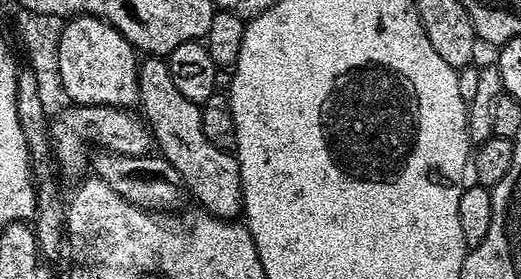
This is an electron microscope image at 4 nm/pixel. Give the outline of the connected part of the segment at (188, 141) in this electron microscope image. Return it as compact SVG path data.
M145 57L139 67L138 106L152 132L155 149L179 172L187 193L191 197L193 194L207 213L225 220L239 219L244 209L244 186L240 183L240 165L236 163L235 153L214 148L214 144L206 140L199 105L178 92L163 57Z

